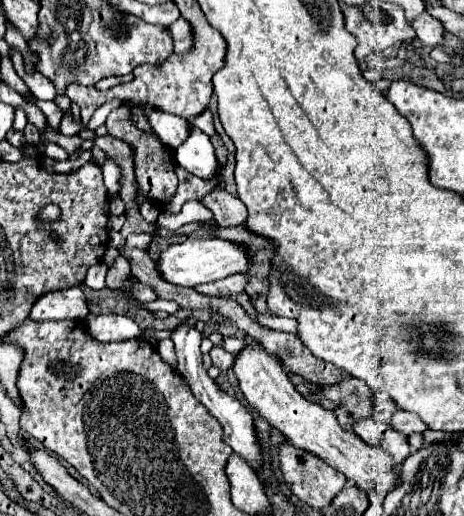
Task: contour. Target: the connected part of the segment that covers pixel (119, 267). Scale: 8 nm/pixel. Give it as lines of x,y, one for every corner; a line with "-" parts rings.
119,256
107,273
106,287
113,289
113,291
126,292
126,294
129,294
125,289
125,281
130,273
131,268
129,259

